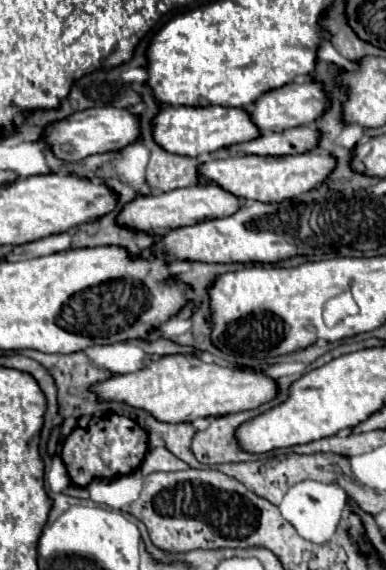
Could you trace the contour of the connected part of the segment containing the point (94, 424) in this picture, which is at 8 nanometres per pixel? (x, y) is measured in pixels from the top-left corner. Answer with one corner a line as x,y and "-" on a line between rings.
119,414
107,418
91,418
85,428
75,428
63,442
61,458
69,478
77,486
87,486
93,478
111,478
129,474
139,468
149,448
149,434
135,420

